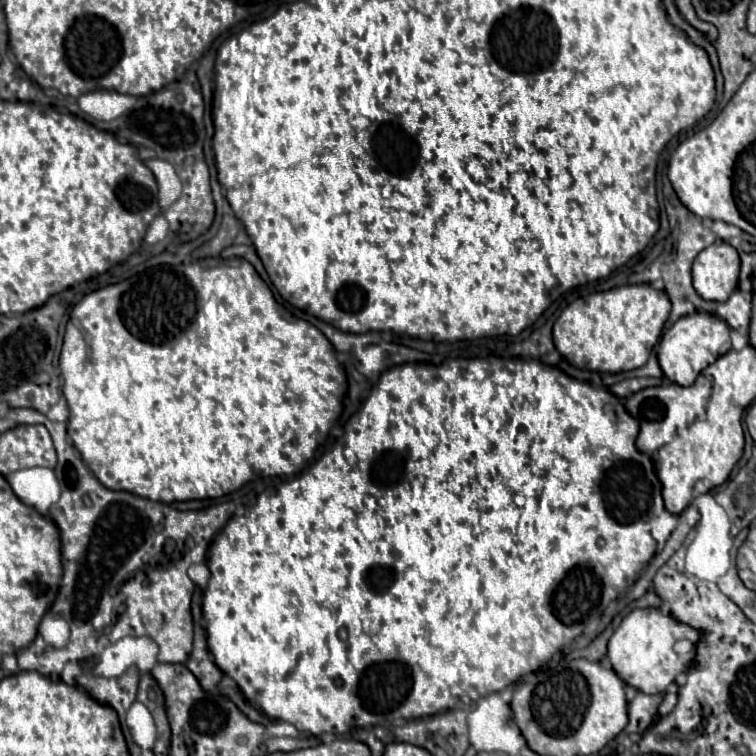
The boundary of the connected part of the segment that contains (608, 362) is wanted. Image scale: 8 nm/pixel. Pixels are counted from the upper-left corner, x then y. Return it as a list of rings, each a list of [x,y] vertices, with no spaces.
[[[649,284],[621,286],[571,302],[553,326],[555,348],[575,368],[595,372],[627,372],[647,364],[669,316],[669,298]]]

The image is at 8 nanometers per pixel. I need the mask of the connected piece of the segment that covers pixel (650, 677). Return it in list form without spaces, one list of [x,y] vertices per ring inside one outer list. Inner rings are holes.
[[[645,608],[645,610],[633,610],[629,612],[621,626],[613,632],[609,646],[607,646],[607,658],[617,672],[617,676],[633,686],[635,690],[643,694],[659,694],[669,684],[675,682],[677,674],[687,670],[693,654],[695,654],[695,642],[697,642],[697,630],[679,624],[671,616],[663,616],[657,608]]]

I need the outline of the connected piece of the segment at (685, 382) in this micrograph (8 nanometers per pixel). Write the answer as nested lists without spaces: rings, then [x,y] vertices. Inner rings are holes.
[[[691,314],[681,320],[677,320],[661,338],[657,356],[659,366],[663,374],[679,384],[679,386],[691,386],[701,370],[705,370],[709,364],[713,364],[717,358],[727,354],[731,350],[731,338],[729,338],[729,326],[721,322],[721,318],[713,314]]]

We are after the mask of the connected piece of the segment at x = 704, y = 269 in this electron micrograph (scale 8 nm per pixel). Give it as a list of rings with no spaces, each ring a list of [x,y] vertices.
[[[711,244],[693,262],[693,288],[703,300],[725,302],[737,288],[739,254],[727,244]]]

